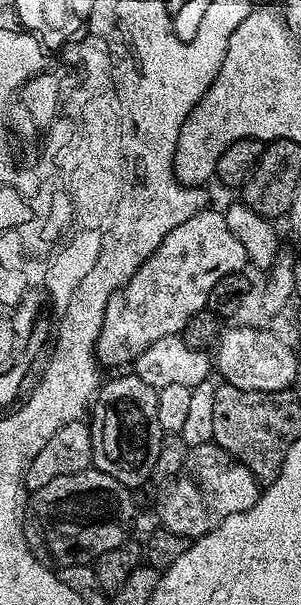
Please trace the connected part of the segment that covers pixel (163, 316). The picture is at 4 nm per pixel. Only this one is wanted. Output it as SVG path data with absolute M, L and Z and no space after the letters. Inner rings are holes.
M206 208L194 215L194 219L178 223L178 227L174 227L174 231L170 231L170 235L162 239L158 251L154 251L154 255L150 255L146 263L138 267L138 271L134 271L132 278L121 289L110 295L106 303L102 331L96 340L96 359L101 366L135 362L136 357L142 355L146 347L150 347L150 343L158 343L158 339L163 337L177 336L194 314L205 309L210 291L214 291L214 283L218 283L218 279L226 275L241 272L248 265L248 256L242 243L234 239L234 231L226 227L223 212L215 213L214 209Z

